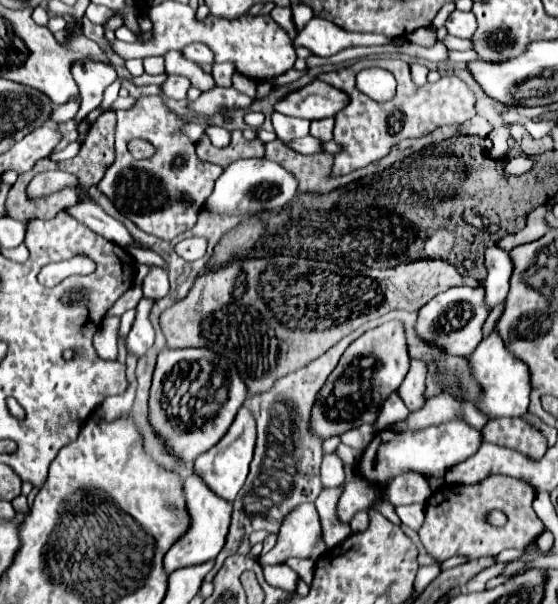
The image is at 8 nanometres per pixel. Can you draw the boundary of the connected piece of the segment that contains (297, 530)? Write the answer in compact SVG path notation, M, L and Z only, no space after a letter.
M302 503L302 507L296 507L286 515L276 547L260 557L260 565L284 563L288 557L308 557L316 561L326 551L326 545L320 543L320 539L322 527L316 507L314 503Z

